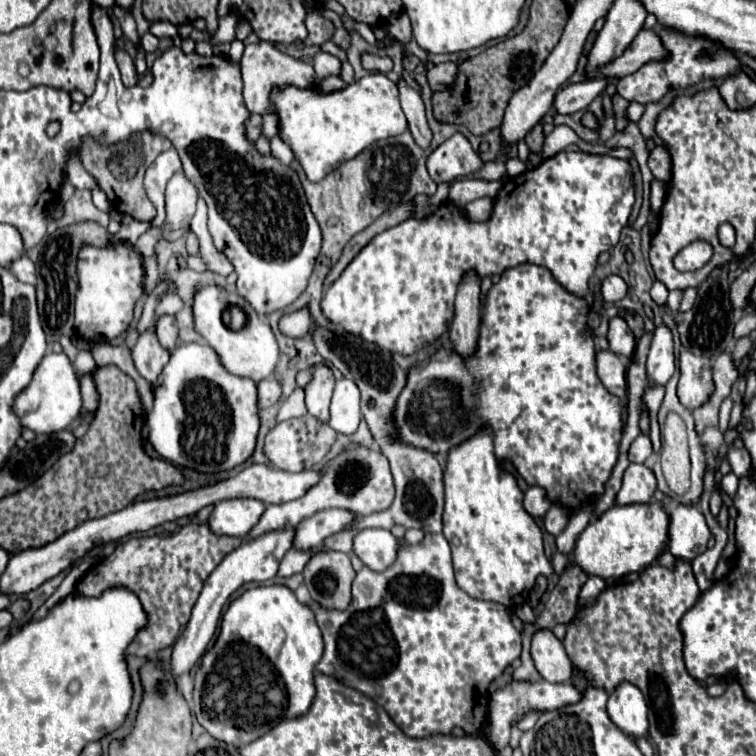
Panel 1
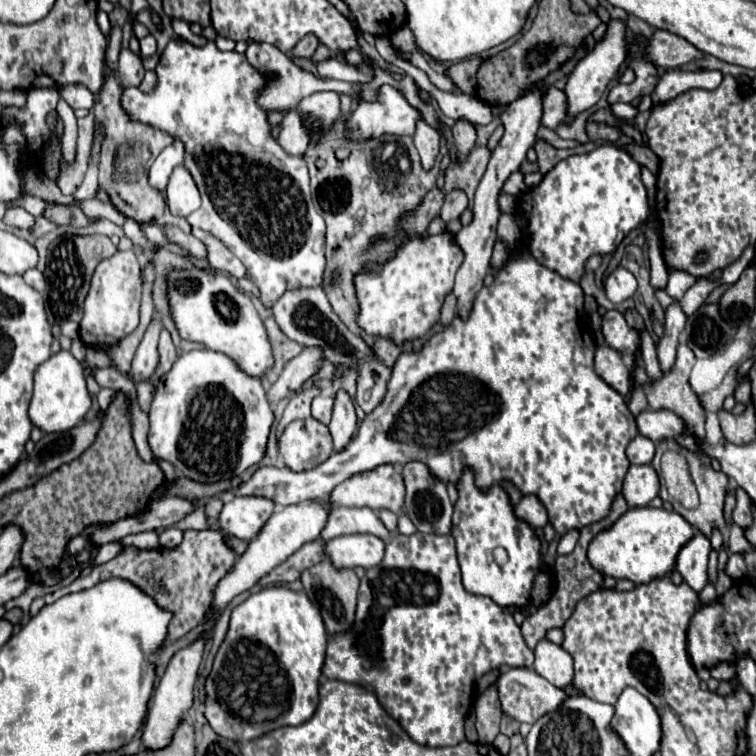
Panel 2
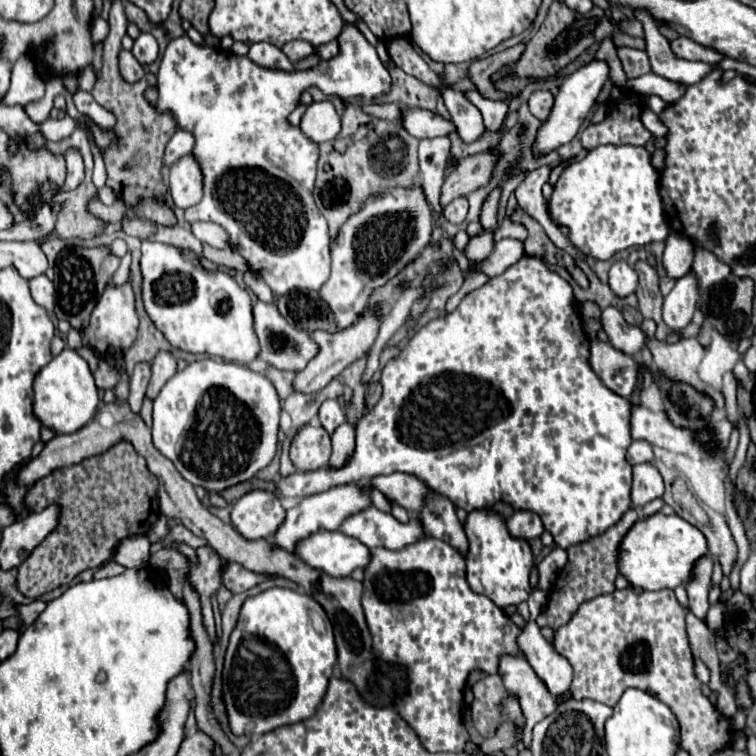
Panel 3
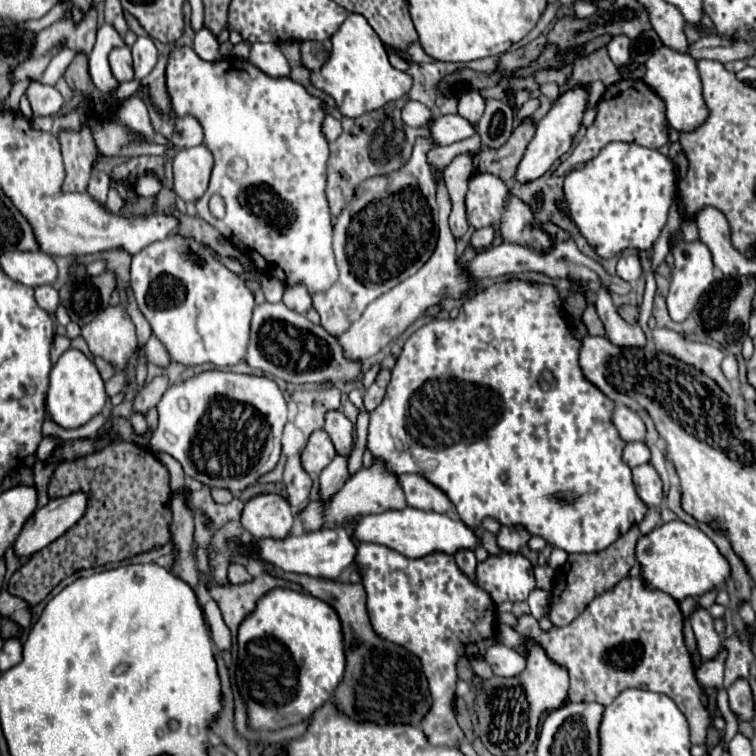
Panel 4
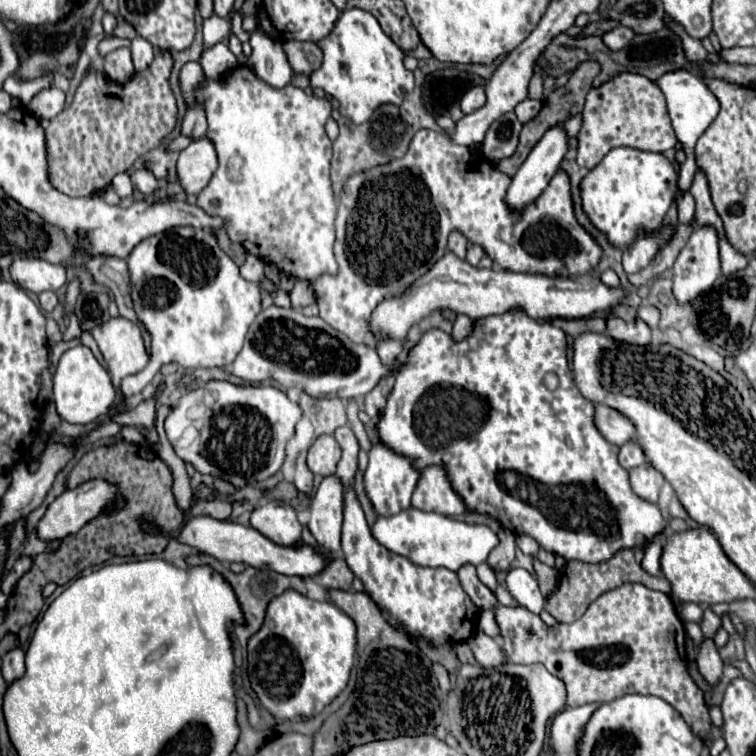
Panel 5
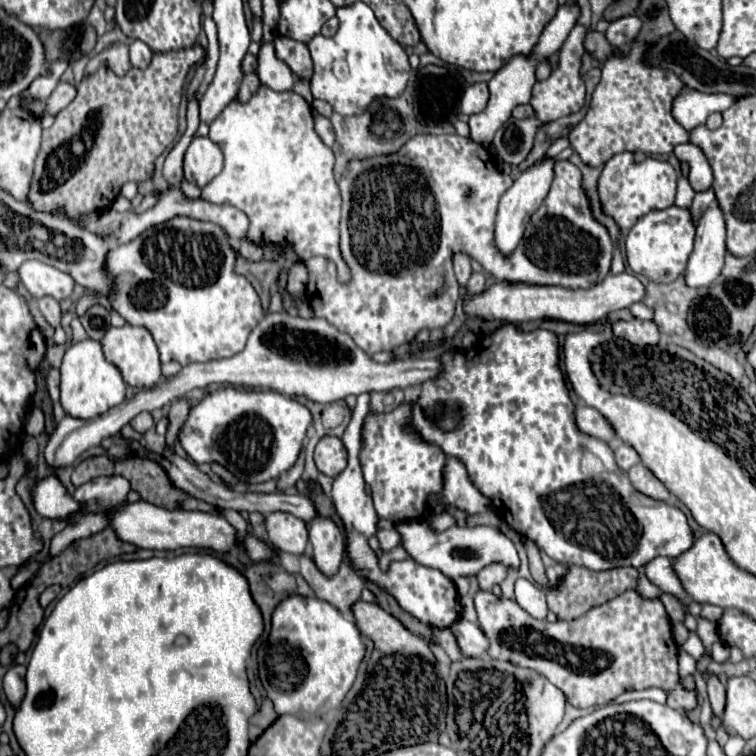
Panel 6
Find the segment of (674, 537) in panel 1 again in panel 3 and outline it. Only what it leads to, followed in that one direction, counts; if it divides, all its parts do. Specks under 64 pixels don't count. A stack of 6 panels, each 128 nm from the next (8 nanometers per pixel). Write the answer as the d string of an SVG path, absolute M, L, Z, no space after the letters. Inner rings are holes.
M704 556L704 560L700 560L700 564L696 564L696 576L692 576L692 580L686 584L690 612L696 618L700 618L702 622L706 620L706 612L710 608L710 604L708 604L710 576L712 576L712 558Z

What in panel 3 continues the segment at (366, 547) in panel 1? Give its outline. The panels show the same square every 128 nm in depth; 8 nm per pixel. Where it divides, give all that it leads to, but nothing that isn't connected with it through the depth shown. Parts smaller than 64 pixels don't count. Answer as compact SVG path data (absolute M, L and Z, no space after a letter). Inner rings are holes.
M328 530L300 540L294 552L312 570L326 572L328 576L350 576L352 570L364 568L370 560L370 550L364 544L342 532Z

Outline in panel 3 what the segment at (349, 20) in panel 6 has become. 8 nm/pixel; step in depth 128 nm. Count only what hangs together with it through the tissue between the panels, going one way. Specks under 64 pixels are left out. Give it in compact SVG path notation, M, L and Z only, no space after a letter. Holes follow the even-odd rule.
M344 24L338 42L340 42L338 56L321 61L318 66L310 69L312 71L310 86L318 86L326 96L338 96L344 102L350 98L374 100L386 94L392 86L392 76L388 68L382 64L382 60L378 58L376 48L366 40L366 36L354 24ZM188 36L176 38L168 44L162 62L160 62L160 70L158 70L158 102L156 108L162 110L170 110L176 120L178 126L192 132L196 136L196 146L194 146L194 156L196 160L200 160L202 164L202 172L204 172L204 198L200 200L200 204L192 206L186 210L186 220L194 222L194 220L204 220L204 222L216 222L220 224L228 236L230 236L230 244L232 248L236 248L250 264L250 270L254 274L258 274L270 288L274 294L282 296L292 288L300 288L300 290L320 290L328 278L330 278L330 234L328 234L328 224L324 220L324 216L320 214L320 210L314 204L312 198L312 190L314 190L314 182L316 182L316 164L318 164L318 144L312 142L310 138L304 136L304 132L300 130L300 126L292 126L288 116L290 112L294 112L294 108L300 104L300 96L304 90L308 90L310 84L310 76L308 72L276 72L276 70L268 70L268 68L260 68L258 64L252 64L250 58L246 56L236 56L232 52L226 50L216 50L210 46L196 46Z

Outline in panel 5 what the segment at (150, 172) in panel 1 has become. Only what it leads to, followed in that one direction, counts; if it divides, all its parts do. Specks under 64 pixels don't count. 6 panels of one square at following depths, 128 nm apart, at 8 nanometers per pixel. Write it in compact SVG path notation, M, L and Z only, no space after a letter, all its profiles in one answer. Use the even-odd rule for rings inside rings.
M198 104L198 106L194 106L192 110L186 112L186 118L182 122L182 134L192 136L196 140L196 138L204 138L206 128L208 128L208 124L206 124L204 104Z

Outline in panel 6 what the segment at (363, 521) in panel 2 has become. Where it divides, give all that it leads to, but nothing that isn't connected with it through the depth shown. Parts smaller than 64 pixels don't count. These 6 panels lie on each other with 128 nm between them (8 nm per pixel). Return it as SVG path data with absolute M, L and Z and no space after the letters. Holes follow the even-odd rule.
M412 520L404 524L396 524L396 530L402 534L402 546L406 548L412 560L428 568L440 570L450 580L458 576L474 576L476 572L480 572L484 566L492 562L498 562L510 570L520 568L520 556L514 542L508 536L504 536L498 528L492 528L492 526L472 526L472 528L452 526L444 532L432 532L426 520L420 520L420 522Z

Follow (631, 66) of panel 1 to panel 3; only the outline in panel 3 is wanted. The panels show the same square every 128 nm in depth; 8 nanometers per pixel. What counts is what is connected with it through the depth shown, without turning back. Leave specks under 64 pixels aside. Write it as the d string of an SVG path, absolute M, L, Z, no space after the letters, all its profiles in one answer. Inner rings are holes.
M676 38L672 40L672 50L676 52L676 56L684 58L684 60L700 60L700 62L708 62L708 64L718 64L722 62L726 56L712 50L712 48L706 48L690 38Z

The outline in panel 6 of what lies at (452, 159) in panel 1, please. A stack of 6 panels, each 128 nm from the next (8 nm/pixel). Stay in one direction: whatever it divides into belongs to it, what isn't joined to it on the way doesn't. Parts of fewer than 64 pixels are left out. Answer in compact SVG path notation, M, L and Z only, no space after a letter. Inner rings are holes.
M478 82L478 84L472 84L466 88L464 96L462 96L462 104L460 104L460 112L472 116L472 114L478 114L486 108L488 104L488 84L486 82Z

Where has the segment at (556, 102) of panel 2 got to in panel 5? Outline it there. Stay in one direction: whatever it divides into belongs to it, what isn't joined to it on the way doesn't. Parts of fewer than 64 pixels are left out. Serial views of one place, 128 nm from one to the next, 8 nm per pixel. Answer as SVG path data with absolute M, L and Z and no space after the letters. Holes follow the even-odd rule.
M528 98L528 100L524 100L524 102L520 102L518 106L516 106L516 116L518 116L518 120L524 124L524 122L530 122L538 112L540 112L540 108L542 108L542 102L540 100L532 100L532 98Z

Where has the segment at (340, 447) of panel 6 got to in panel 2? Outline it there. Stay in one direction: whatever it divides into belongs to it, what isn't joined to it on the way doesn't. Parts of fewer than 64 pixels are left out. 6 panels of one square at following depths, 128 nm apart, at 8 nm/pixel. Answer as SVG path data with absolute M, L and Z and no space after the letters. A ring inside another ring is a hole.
M314 418L288 424L278 440L278 452L294 472L312 470L332 454L332 436L324 424Z

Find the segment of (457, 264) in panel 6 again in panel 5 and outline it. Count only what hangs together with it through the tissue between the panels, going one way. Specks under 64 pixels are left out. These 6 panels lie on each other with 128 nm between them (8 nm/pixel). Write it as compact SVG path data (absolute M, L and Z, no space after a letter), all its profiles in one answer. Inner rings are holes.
M452 232L448 238L448 250L452 254L456 254L460 260L466 260L466 240L464 236L460 236L460 232Z

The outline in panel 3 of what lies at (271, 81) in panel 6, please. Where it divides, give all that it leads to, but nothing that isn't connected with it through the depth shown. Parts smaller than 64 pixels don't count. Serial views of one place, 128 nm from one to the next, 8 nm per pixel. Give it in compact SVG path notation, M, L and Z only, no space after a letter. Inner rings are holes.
M256 42L250 46L250 52L248 52L248 58L262 66L262 68L270 68L270 70L284 70L284 72L292 72L292 62L288 60L288 56L272 46L270 42Z

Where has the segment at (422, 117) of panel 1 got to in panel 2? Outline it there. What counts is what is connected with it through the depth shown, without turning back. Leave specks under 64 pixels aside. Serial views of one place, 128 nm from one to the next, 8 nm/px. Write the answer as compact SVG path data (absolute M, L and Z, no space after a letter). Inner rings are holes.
M420 120L420 124L416 126L416 134L414 134L414 146L420 154L422 168L432 170L440 154L440 134L434 128L430 128L424 120Z

